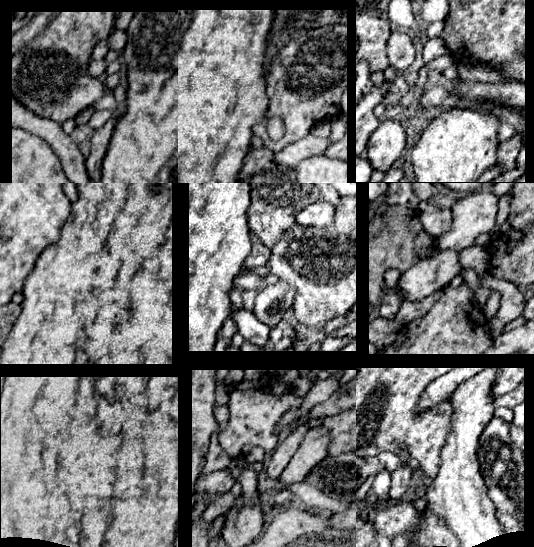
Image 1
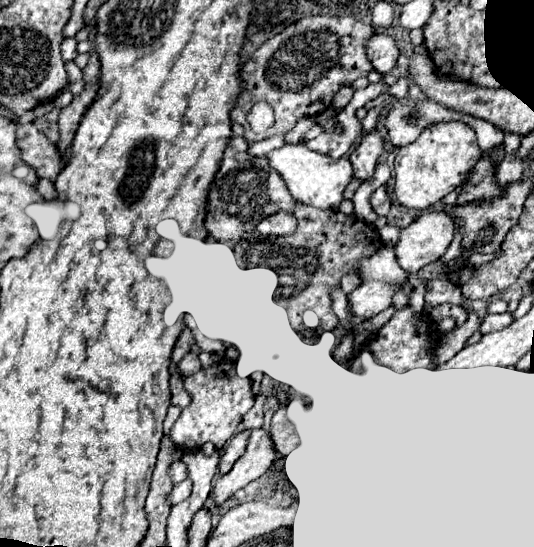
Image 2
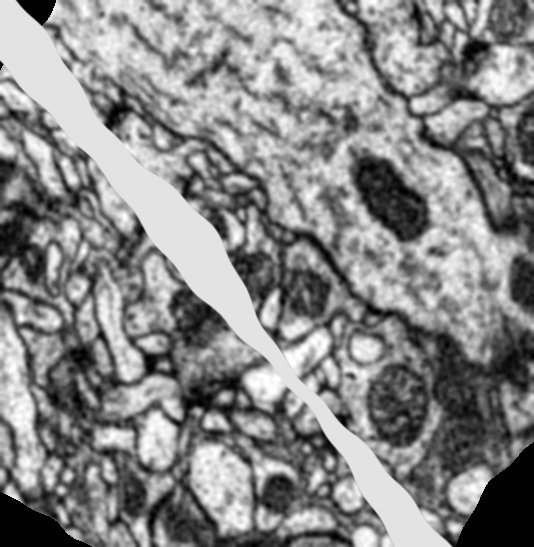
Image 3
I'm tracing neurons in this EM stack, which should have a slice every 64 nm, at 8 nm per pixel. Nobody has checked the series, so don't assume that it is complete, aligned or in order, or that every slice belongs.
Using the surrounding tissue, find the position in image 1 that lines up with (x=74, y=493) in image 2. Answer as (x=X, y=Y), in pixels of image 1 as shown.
(x=108, y=510)

